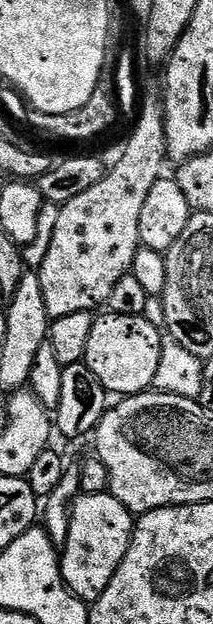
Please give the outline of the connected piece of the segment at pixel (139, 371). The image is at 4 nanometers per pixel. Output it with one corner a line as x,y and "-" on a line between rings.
110,311
103,313
93,322
83,363
91,375
99,379
106,394
118,393
116,396
124,399
152,390
163,344
162,330
151,324
145,316
132,317

